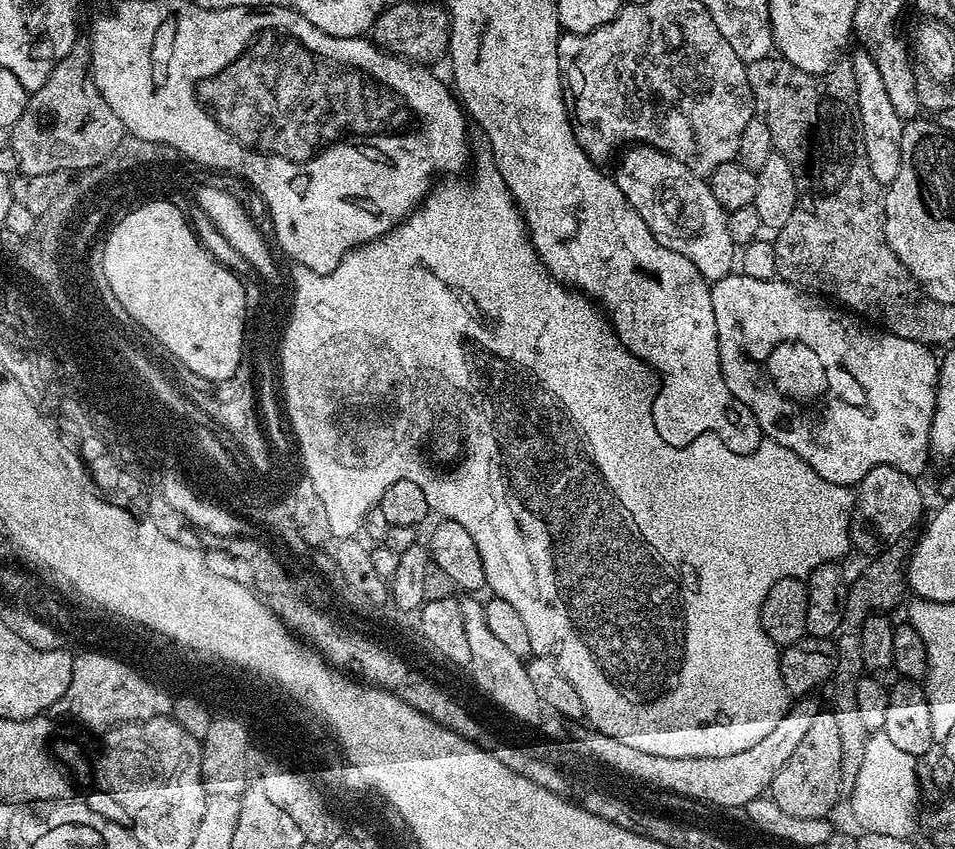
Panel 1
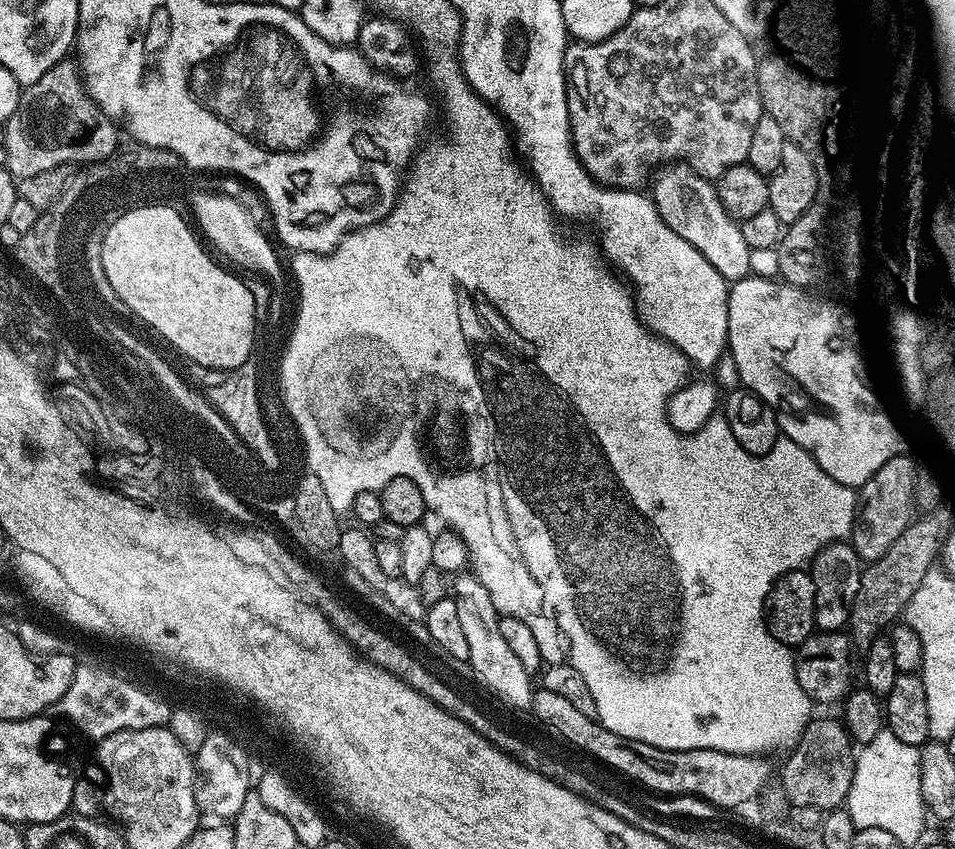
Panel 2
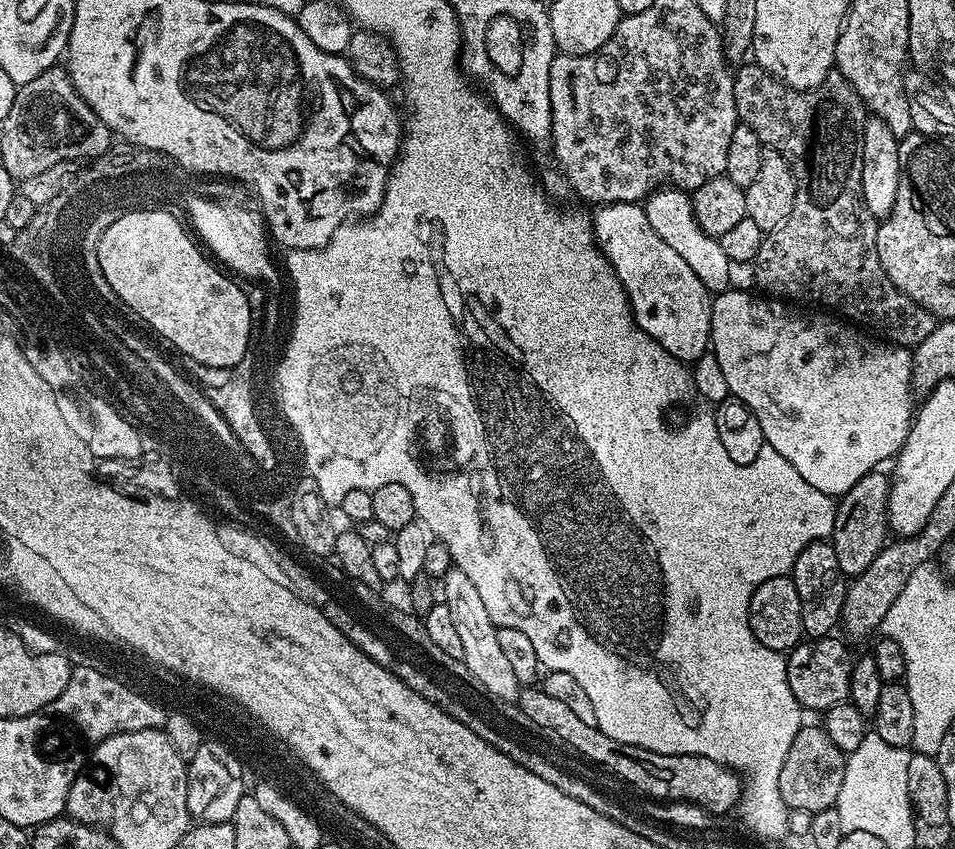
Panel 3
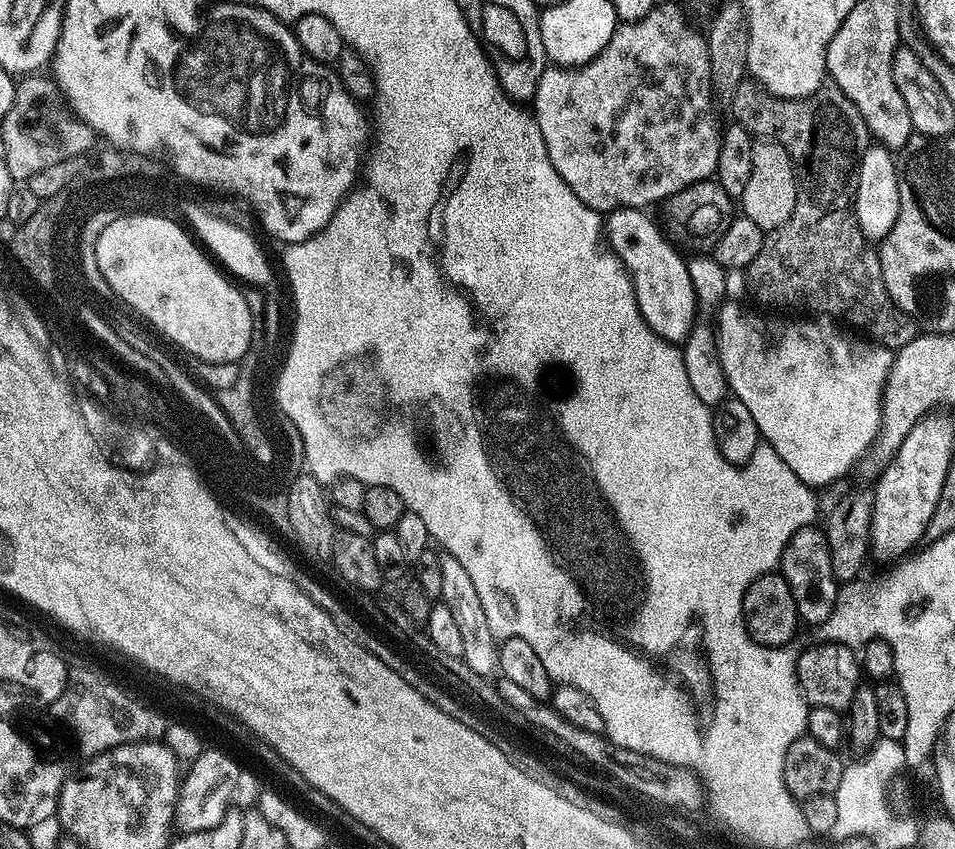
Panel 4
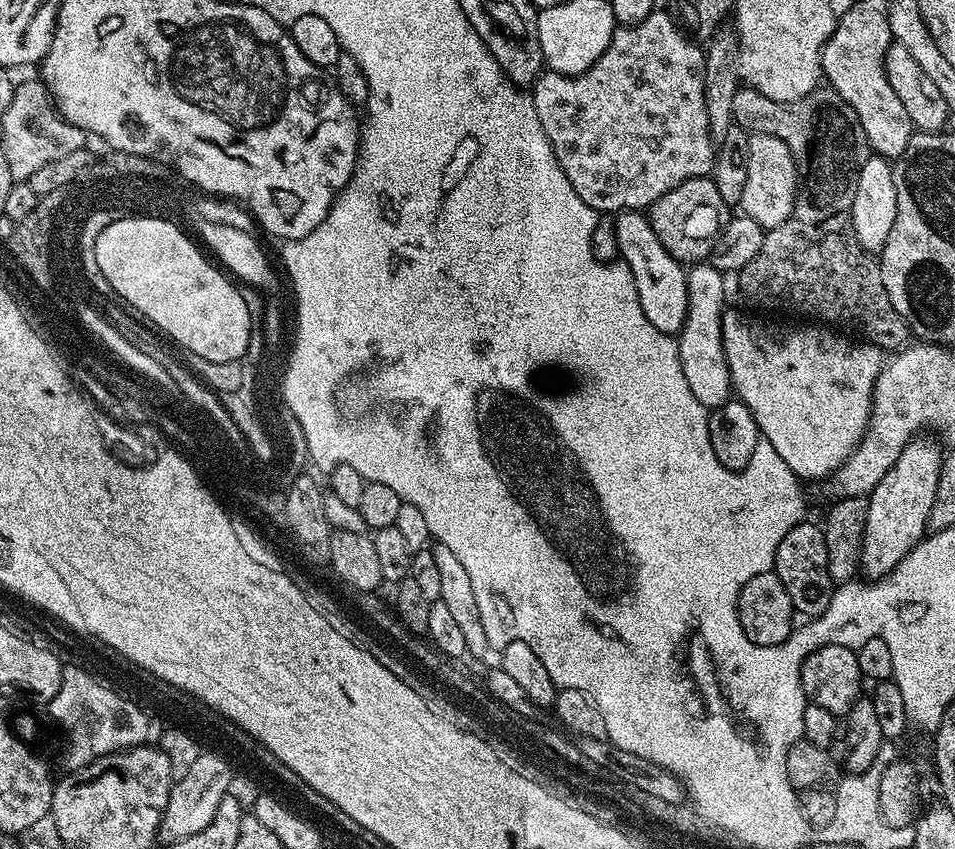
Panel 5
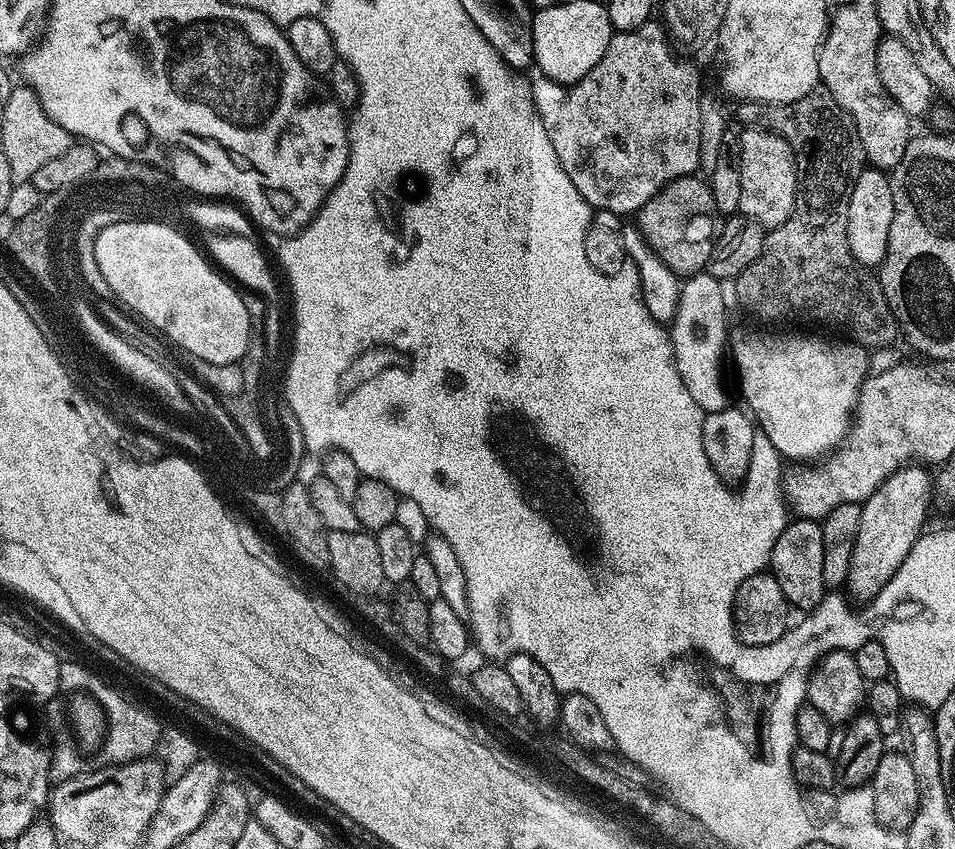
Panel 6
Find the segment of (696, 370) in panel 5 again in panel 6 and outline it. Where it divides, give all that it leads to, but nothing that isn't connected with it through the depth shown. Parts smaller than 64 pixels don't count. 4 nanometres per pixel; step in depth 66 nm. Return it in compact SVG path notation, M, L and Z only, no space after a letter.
M707 272L696 273L695 276L689 276L684 281L680 287L679 302L675 310L675 318L670 322L669 336L672 340L672 349L675 354L675 365L678 366L678 374L681 375L682 384L685 386L686 390L690 393L690 398L694 399L694 402L698 403L700 409L702 409L706 414L710 412L717 412L722 410L729 405L730 400L728 400L728 394L726 392L726 386L724 384L724 356L726 360L726 351L728 348L728 337L726 338L726 298L724 296L723 283L719 280L714 279L714 277Z

